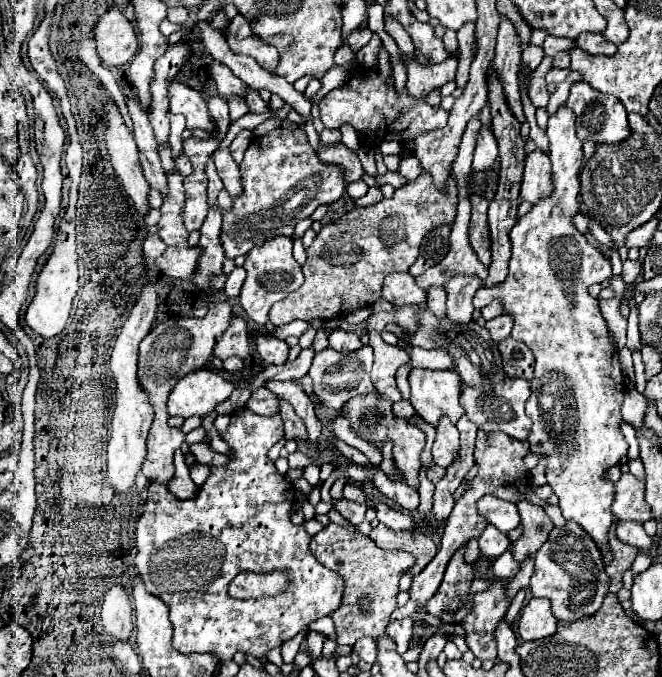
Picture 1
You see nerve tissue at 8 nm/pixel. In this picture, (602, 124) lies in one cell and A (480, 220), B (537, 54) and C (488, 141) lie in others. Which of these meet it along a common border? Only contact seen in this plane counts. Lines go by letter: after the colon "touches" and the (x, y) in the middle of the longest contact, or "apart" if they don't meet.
A: apart
B: apart
C: apart

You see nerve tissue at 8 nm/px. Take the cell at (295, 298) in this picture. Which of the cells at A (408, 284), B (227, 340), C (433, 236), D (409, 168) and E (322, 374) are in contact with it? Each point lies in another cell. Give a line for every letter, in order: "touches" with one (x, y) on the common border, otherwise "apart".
A: touches (388, 275)
B: apart
C: touches (423, 238)
D: touches (417, 178)
E: apart

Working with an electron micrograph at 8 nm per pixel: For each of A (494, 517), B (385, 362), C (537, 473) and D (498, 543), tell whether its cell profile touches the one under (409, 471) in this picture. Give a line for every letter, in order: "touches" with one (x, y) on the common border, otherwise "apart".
A: apart
B: touches (383, 396)
C: apart
D: apart

